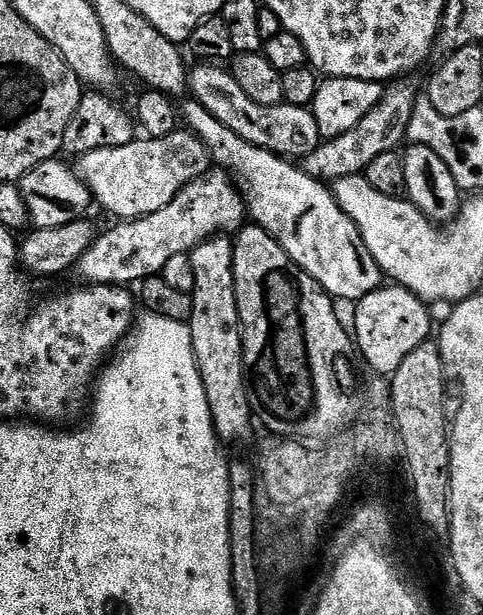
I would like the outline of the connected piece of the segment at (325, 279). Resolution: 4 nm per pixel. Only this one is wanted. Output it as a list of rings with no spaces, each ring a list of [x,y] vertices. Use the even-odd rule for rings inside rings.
[[[186,100],[181,102],[180,117],[185,124],[186,121],[190,124],[187,125],[189,132],[202,140],[215,166],[232,174],[232,180],[242,194],[242,200],[248,210],[249,220],[271,233],[280,243],[280,247],[284,247],[291,262],[295,266],[299,265],[302,273],[312,275],[312,279],[319,281],[331,297],[343,297],[344,300],[350,301],[349,303],[356,303],[364,295],[380,288],[384,281],[382,268],[378,266],[376,259],[372,259],[372,251],[368,251],[354,220],[339,207],[333,192],[323,182],[317,177],[311,177],[305,168],[298,166],[297,169],[293,160],[279,157],[277,153],[240,139],[236,131],[224,127],[224,123],[220,123],[220,119],[216,119],[212,111],[208,111],[208,107],[204,107],[199,101]]]

